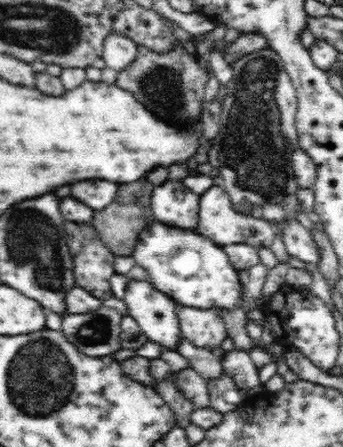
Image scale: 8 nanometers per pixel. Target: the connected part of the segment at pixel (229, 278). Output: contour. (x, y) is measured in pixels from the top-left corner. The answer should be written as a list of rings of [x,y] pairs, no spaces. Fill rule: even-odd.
[[[154,219],[139,232],[132,255],[135,264],[148,272],[150,283],[182,306],[200,309],[219,306],[224,310],[243,308],[244,291],[226,251],[195,230],[172,227]]]

